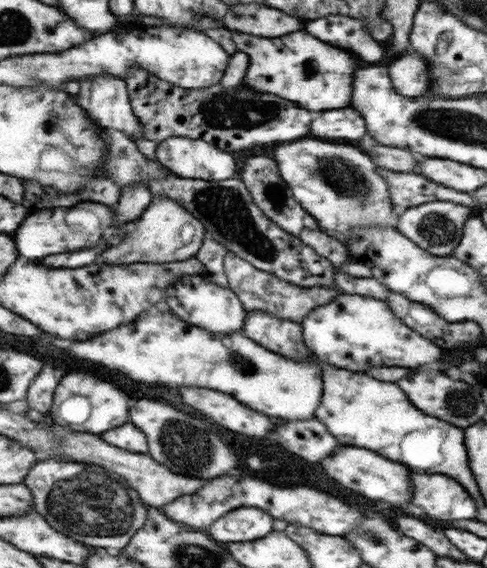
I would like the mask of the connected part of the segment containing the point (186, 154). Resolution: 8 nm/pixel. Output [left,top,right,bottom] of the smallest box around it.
[155,136,237,181]

